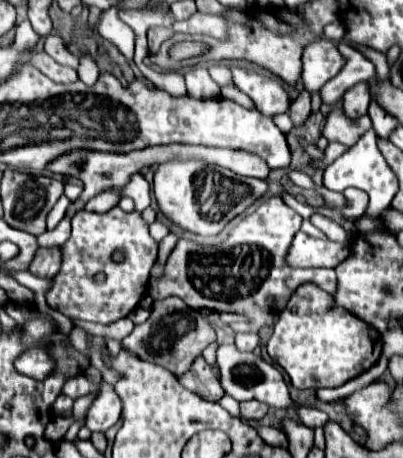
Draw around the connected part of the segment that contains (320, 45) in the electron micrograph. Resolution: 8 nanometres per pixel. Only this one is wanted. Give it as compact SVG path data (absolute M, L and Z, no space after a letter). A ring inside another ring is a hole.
M320 39L308 44L304 49L302 81L304 81L304 89L310 91L310 95L320 91L320 87L326 81L338 75L342 63L346 63L337 47L331 49L333 46L328 40Z

